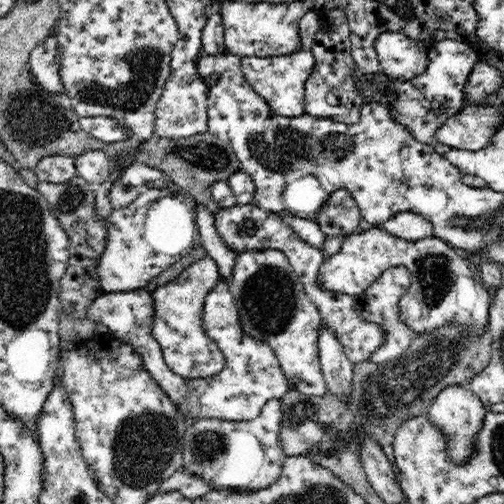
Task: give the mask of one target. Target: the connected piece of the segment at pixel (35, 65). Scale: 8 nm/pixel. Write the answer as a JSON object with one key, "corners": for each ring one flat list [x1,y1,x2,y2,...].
{"corners":[[51,33,32,52,28,60,33,79,38,86,50,93,64,93,61,77,59,76,59,58,55,35]]}

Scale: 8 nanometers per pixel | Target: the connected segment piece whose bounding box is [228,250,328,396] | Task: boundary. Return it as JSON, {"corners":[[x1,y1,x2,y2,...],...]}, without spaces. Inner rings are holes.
{"corners":[[246,251,237,254,233,274,228,278,230,293,238,308,244,336,267,343,278,357,289,386,308,396,326,394,319,357,322,316,282,251]]}

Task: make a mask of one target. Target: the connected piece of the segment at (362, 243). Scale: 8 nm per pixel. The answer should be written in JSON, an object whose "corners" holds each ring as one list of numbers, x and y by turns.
{"corners":[[373,226,350,233,343,240,342,248,326,257,319,268,318,285,320,289,342,296,360,296,387,268,402,266,408,269,411,284,400,298,399,316,416,336,446,325,457,325,465,326,468,332,476,332,476,337,480,337,489,325,492,300,484,284,476,280,475,269,469,265,467,258,458,256,454,248,439,238,404,240,392,236,386,229]]}

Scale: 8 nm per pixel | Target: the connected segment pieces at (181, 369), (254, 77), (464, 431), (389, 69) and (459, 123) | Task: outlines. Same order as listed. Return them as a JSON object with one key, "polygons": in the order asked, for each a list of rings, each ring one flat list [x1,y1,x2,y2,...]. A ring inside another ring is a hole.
{"polygons":[[[206,255,195,263,188,263,184,271,164,286,158,286,151,295,154,299,152,335,160,343,164,360,175,373,185,378,205,379,216,376,224,368,224,355,202,328,203,306,206,295,214,288,221,275,218,263]],[[316,9,303,13,298,30,302,48,292,54,274,57,240,57,241,70,245,80,270,105,271,111,276,115,296,118,305,113,303,103,305,84,315,70,312,46,321,27,320,19,321,16]],[[467,383,446,387,444,391,438,393,430,405,426,416,447,438,447,455,451,458,451,462,459,466,472,462,477,450,477,435,485,424,486,405,473,393]],[[386,32,376,40,378,59,383,74,389,81,395,78,412,78,424,73,431,59,424,54,419,43,399,32]],[[470,106,442,124,437,139,447,147,458,150,479,150,487,147,492,129,503,116,495,107]]]}

